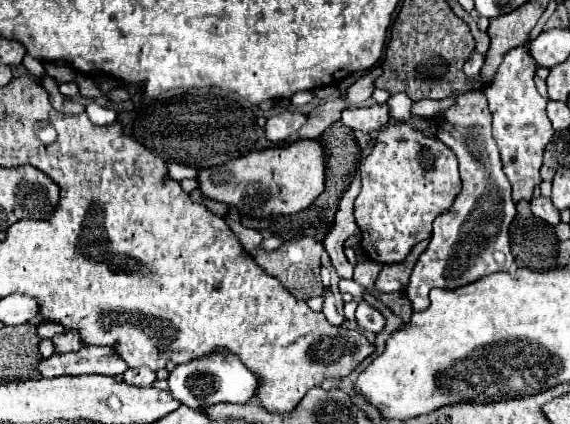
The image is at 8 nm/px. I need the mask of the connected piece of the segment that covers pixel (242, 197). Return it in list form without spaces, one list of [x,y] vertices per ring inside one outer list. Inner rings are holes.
[[[298,139],[286,147],[252,151],[250,155],[232,159],[230,163],[202,169],[198,177],[202,195],[226,205],[236,205],[242,215],[252,217],[298,213],[324,191],[324,183],[326,155],[318,139]]]

